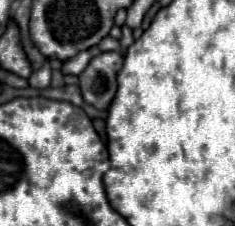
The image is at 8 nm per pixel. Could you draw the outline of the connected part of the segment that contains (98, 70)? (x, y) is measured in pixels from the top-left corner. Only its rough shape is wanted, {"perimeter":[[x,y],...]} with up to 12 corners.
{"perimeter":[[103,52],[79,74],[83,100],[107,110],[123,66]]}

